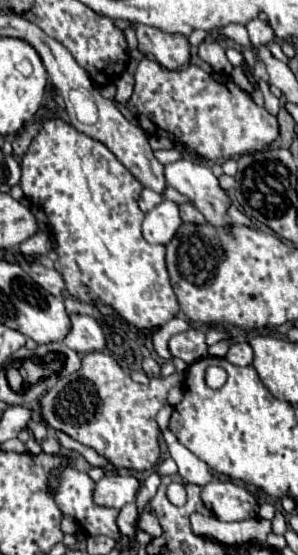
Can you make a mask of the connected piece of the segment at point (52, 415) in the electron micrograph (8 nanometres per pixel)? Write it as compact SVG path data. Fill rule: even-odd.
M90 352L82 356L80 370L58 378L38 404L42 420L50 428L68 434L82 446L94 448L118 470L146 472L160 458L160 428L156 424L156 414L166 404L168 390L168 378L150 378L150 382L142 386L132 382L110 354Z

